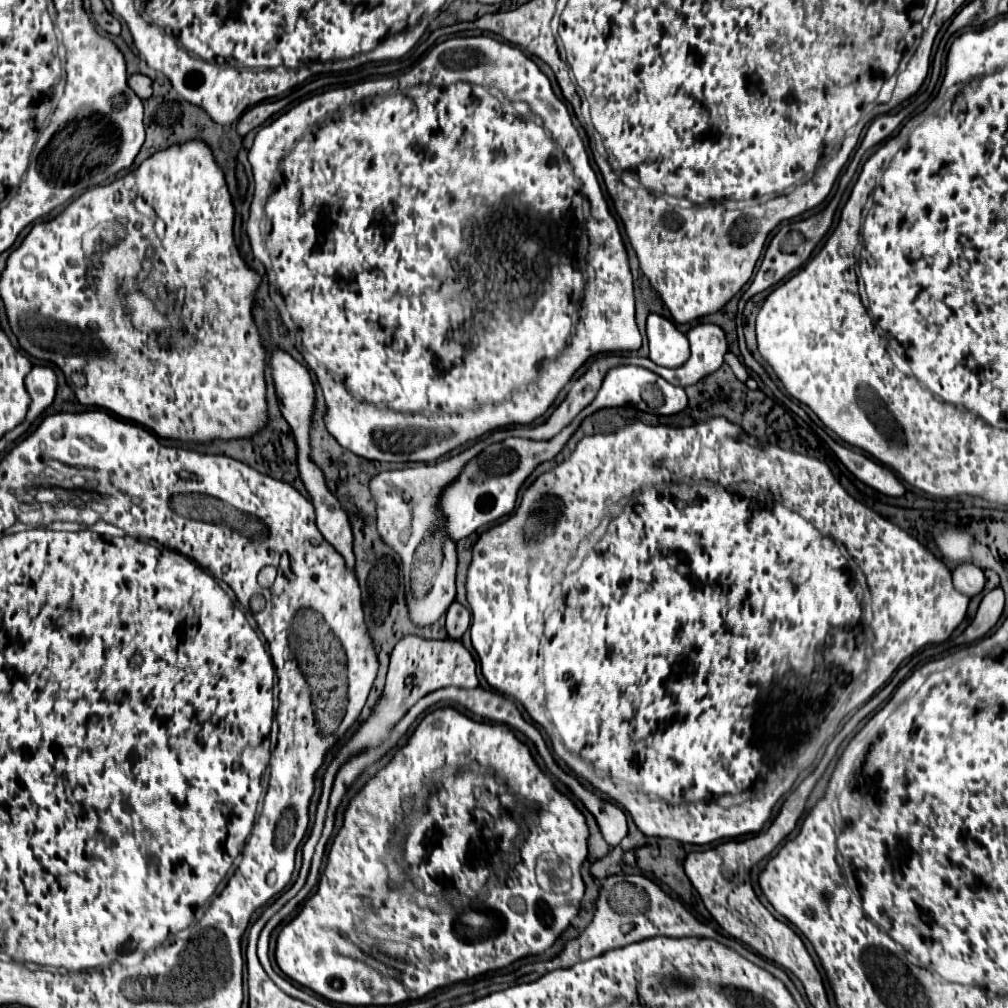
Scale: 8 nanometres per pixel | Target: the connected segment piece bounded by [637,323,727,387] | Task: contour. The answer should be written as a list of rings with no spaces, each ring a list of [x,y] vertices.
[[[698,323],[686,334],[690,345],[690,357],[677,369],[665,369],[649,359],[637,359],[637,365],[649,367],[653,373],[667,379],[671,385],[687,387],[695,385],[705,375],[717,371],[723,365],[723,355],[727,353],[727,339],[721,327],[713,323]]]

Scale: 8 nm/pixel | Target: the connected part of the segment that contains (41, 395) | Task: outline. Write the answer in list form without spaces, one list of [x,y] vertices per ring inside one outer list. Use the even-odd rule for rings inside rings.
[[[35,365],[31,369],[31,373],[25,377],[25,387],[31,395],[31,405],[29,405],[27,419],[15,427],[13,431],[9,431],[11,443],[25,433],[33,421],[53,403],[55,393],[57,393],[57,375],[47,365]]]

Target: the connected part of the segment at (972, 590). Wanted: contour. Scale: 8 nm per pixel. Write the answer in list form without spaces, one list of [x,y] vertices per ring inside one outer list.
[[[973,563],[957,565],[957,567],[953,569],[953,583],[955,583],[955,587],[957,587],[961,593],[973,597],[973,595],[981,593],[981,589],[983,589],[983,585],[985,585],[983,569],[977,567],[977,565],[973,565]]]

